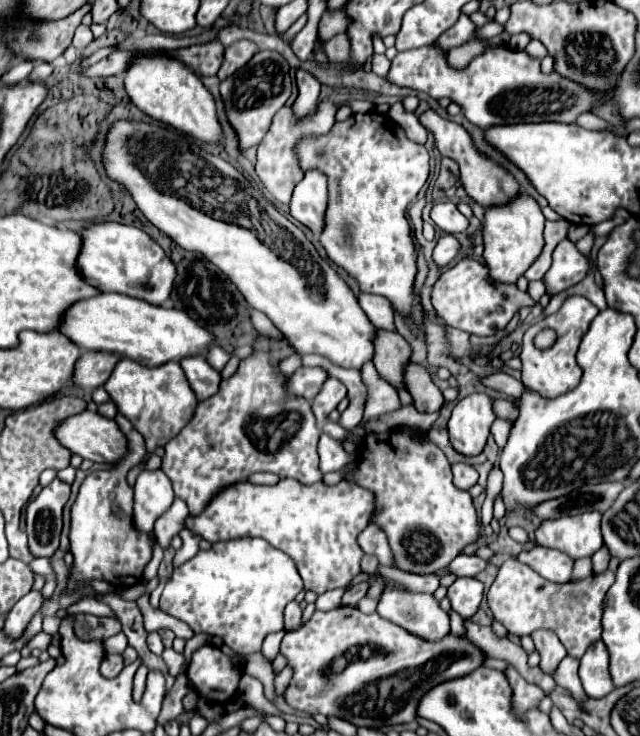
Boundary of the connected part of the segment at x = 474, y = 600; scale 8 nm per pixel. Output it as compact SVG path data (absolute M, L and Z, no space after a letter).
M458 577L448 587L448 599L452 603L452 609L460 613L464 619L470 619L484 597L484 583L474 577Z

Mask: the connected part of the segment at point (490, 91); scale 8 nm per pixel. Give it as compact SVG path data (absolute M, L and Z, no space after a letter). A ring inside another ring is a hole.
M466 13L460 15L450 31L442 33L434 45L420 47L418 51L404 51L392 59L386 81L408 87L416 91L424 91L434 99L450 97L458 103L468 117L478 127L494 127L494 125L510 125L510 123L536 123L536 121L560 121L574 123L576 115L590 111L596 99L590 91L582 91L576 83L562 79L558 73L542 75L540 63L526 53L510 49L508 45L486 45L484 53L476 55L466 67L454 69L448 63L448 51L454 47L462 47L470 41L478 41L478 27L470 21Z

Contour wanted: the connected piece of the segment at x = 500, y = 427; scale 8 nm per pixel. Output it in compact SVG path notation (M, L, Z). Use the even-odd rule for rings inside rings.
M498 419L498 421L492 425L492 435L494 435L494 439L496 439L496 443L498 443L500 449L508 443L512 425L514 425L514 421L508 421L508 419Z

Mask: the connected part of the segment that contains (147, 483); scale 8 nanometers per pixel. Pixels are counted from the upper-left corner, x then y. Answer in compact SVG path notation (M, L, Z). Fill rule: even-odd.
M142 471L134 485L134 529L142 533L153 531L156 519L170 509L172 501L172 483L164 471Z

